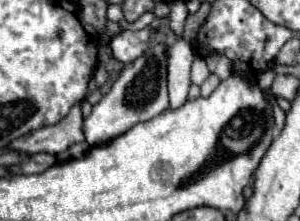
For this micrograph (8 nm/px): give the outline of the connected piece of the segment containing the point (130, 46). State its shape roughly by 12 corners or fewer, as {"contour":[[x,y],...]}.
{"contour":[[149,29],[121,31],[111,39],[113,57],[131,63],[149,45]]}

